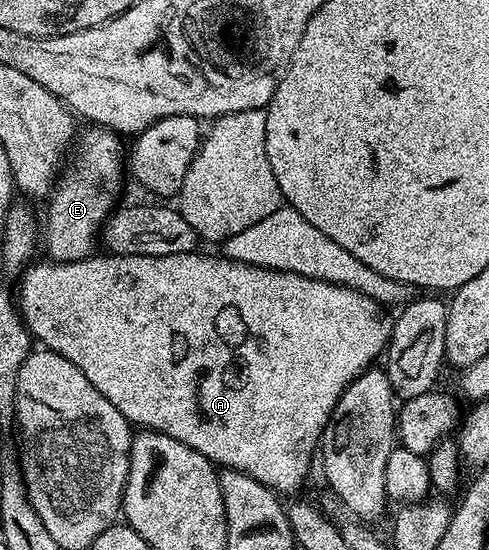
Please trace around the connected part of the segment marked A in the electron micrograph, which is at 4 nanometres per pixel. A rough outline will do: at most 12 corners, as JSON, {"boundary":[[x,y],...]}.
{"boundary":[[199,250],[36,261],[129,424],[305,486],[389,312]]}

